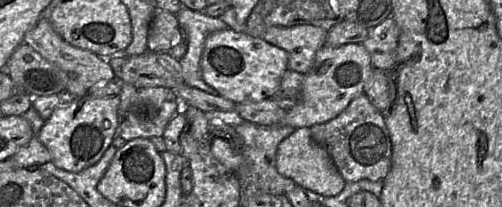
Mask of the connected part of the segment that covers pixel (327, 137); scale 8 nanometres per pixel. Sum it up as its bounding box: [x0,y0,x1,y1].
[310,93,392,182]

